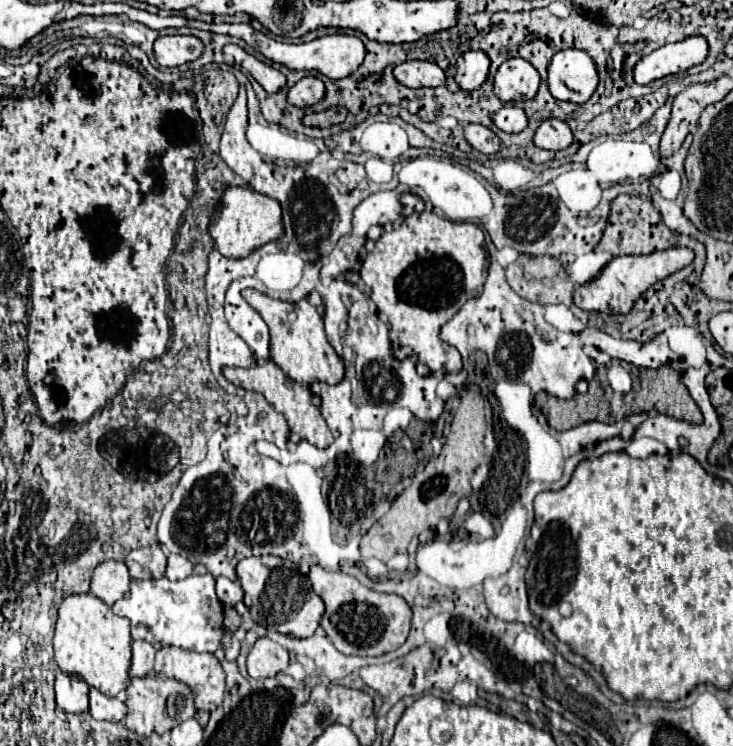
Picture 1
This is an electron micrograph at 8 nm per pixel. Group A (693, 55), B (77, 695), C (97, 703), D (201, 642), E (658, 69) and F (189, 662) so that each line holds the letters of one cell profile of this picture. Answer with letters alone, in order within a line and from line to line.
A E
B
C
D
F

